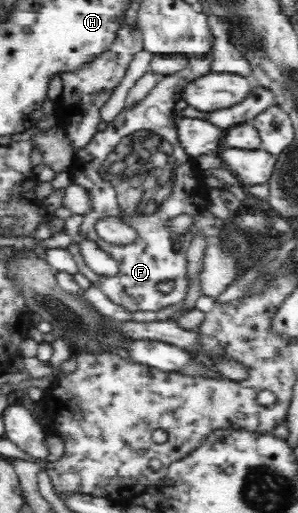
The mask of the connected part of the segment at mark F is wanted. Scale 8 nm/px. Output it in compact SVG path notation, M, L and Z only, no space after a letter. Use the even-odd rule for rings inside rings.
M211 50L202 53L202 56L193 54L186 69L159 77L156 86L139 105L124 109L107 124L105 130L95 132L91 141L77 150L75 161L67 168L72 181L89 190L93 198L93 209L82 216L84 220L80 223L78 235L99 243L101 249L111 254L119 262L119 273L113 277L97 276L87 267L78 243L69 244L66 249L75 261L74 267L113 303L129 312L155 312L185 299L189 289L186 251L197 231L205 235L207 242L199 275L203 295L217 299L244 271L246 258L242 245L225 231L226 222L209 214L209 204L205 200L207 186L202 182L203 172L178 142L176 118L173 116L183 87L208 75L212 71L212 63ZM109 215L123 215L137 230L137 239L129 245L118 247L105 243L94 225ZM179 215L192 215L195 220L183 235L176 235L169 229L169 220ZM167 281L173 284L172 290L159 290L159 285Z

